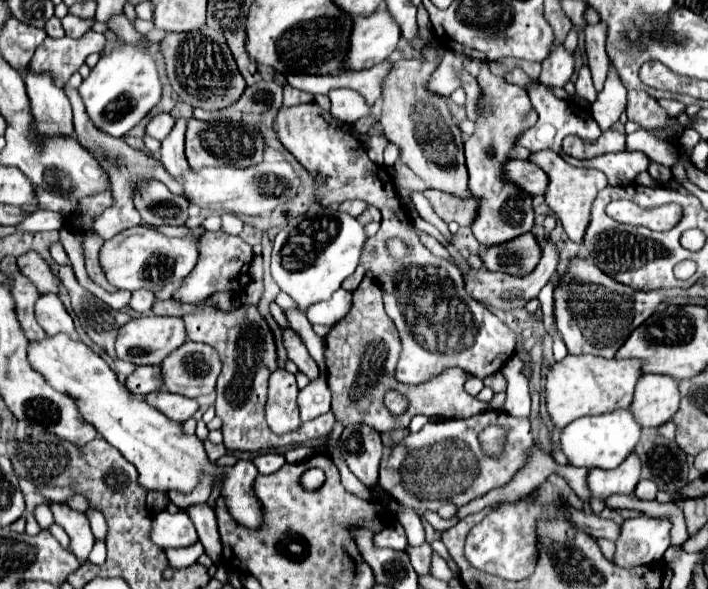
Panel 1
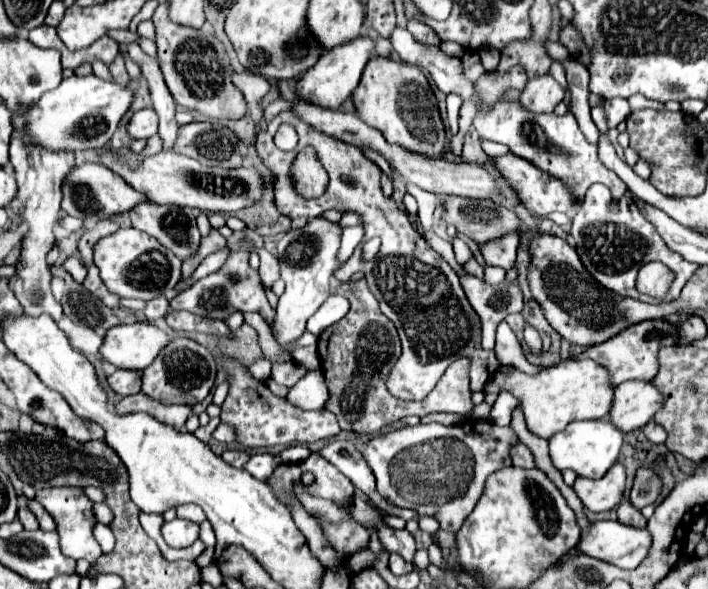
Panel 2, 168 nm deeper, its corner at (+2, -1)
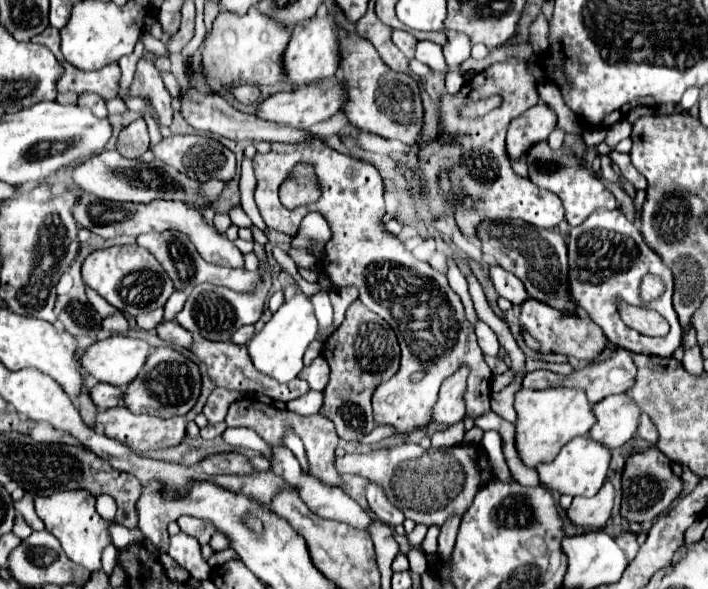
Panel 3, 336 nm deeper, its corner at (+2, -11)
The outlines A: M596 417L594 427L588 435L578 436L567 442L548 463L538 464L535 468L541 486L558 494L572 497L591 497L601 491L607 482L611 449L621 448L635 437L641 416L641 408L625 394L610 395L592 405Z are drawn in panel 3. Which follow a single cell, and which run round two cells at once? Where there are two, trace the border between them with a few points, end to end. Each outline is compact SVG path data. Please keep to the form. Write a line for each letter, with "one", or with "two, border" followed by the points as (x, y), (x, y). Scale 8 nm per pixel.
A: two, border (586, 435), (603, 443), (610, 449)

